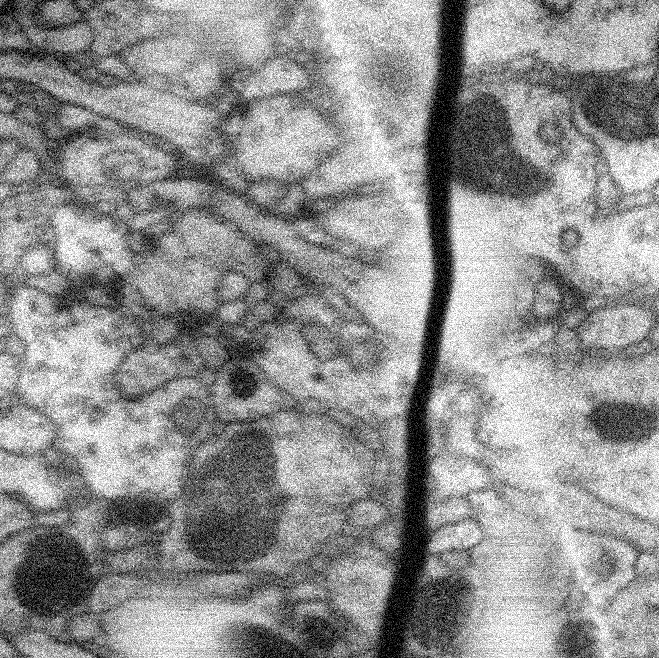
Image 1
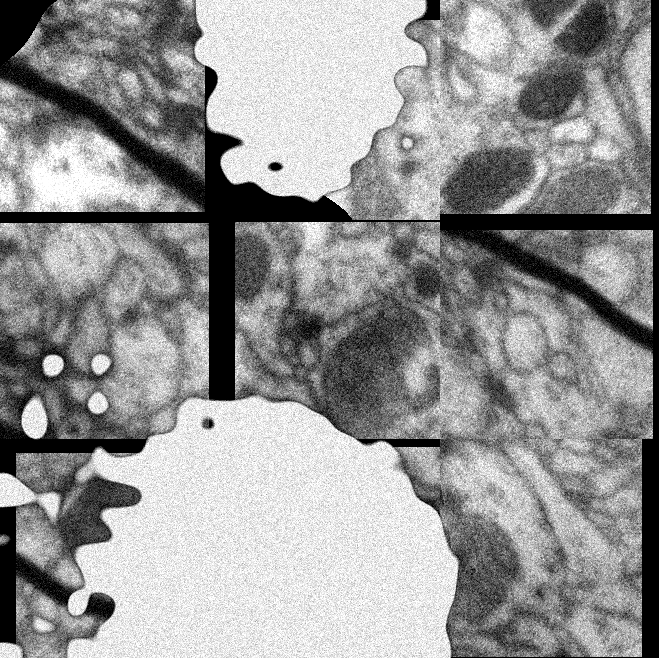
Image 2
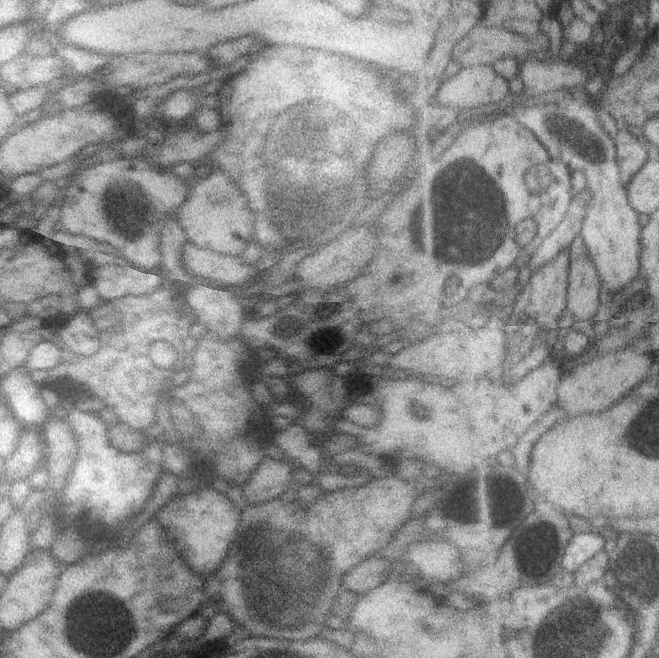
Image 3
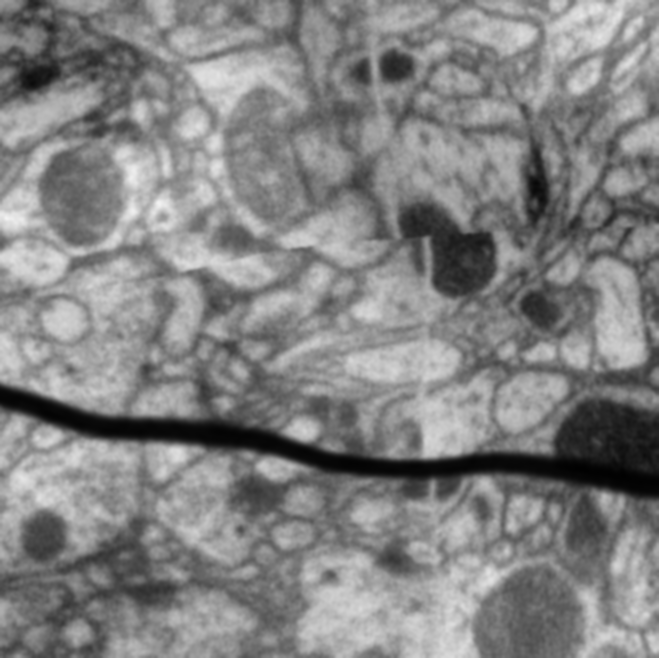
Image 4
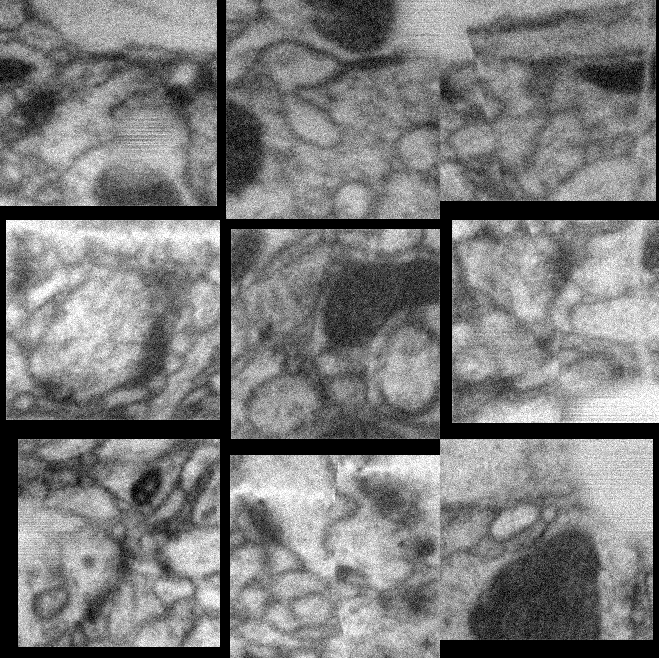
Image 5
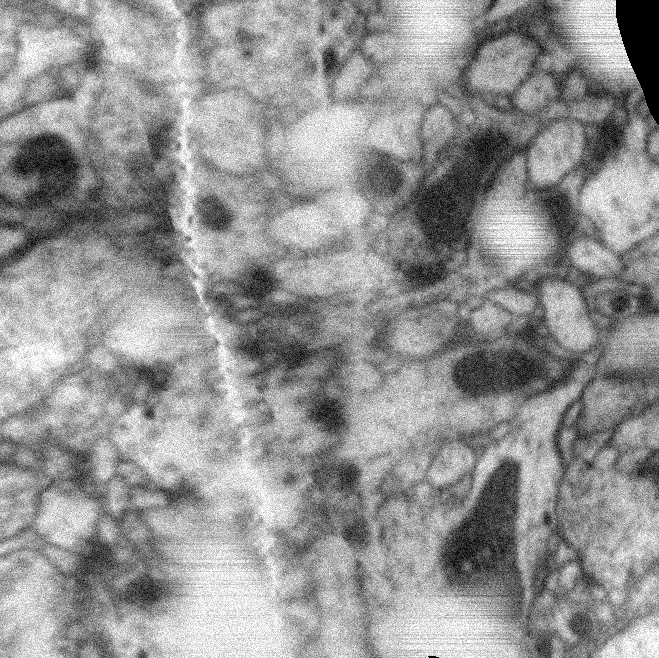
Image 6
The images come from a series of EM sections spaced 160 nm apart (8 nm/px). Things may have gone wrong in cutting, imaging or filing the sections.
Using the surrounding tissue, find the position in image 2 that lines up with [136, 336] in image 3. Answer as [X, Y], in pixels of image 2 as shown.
[186, 156]

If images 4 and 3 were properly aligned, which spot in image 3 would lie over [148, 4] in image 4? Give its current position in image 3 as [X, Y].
[161, 30]

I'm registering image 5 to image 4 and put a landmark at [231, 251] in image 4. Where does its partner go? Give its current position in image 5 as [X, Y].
[504, 254]

